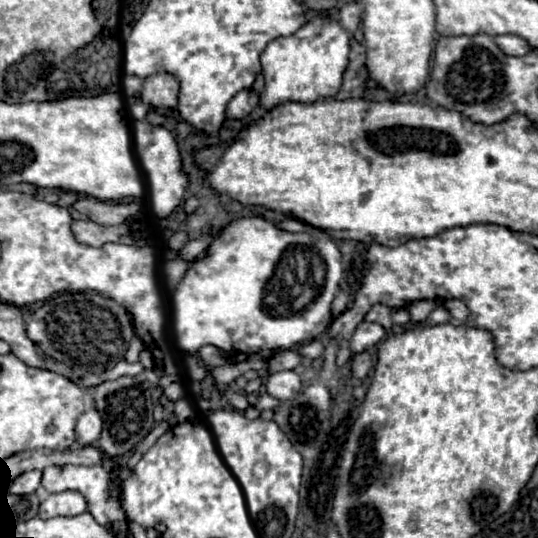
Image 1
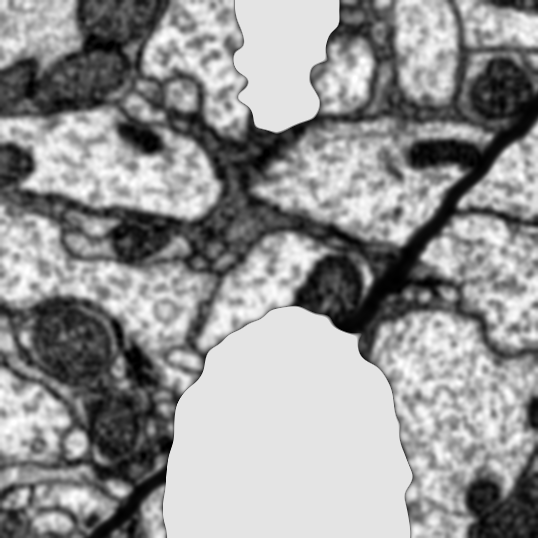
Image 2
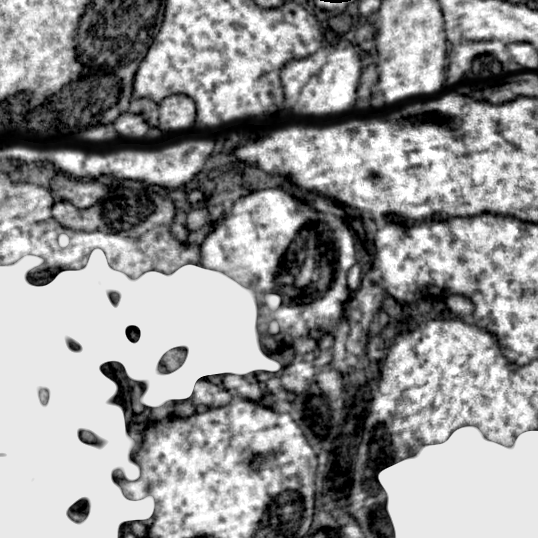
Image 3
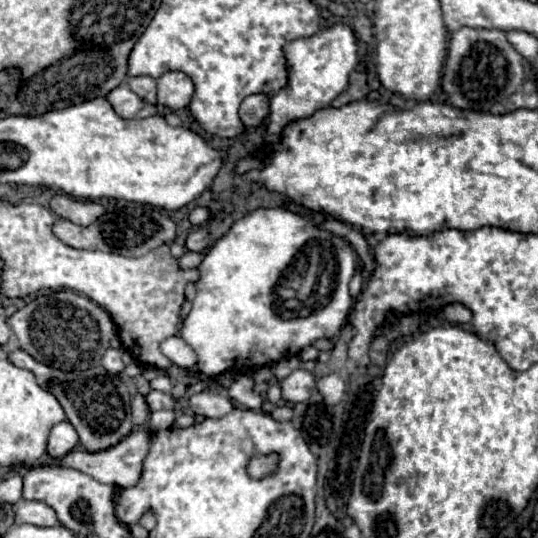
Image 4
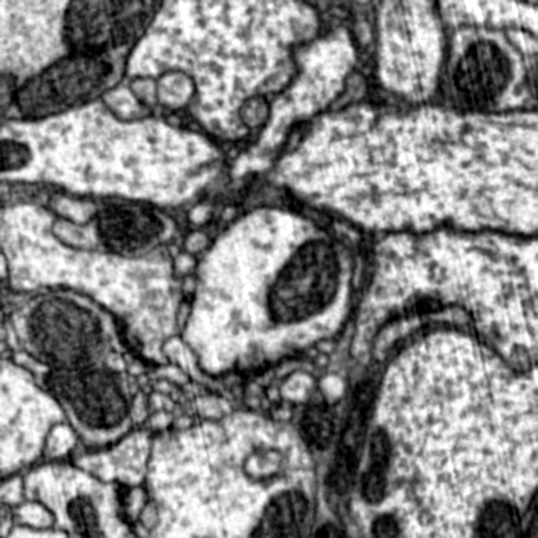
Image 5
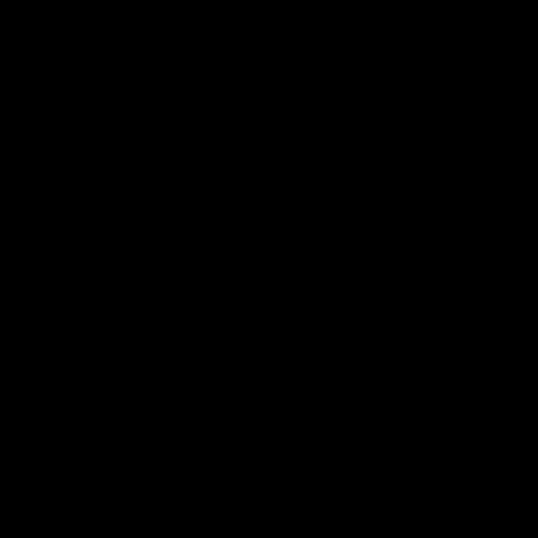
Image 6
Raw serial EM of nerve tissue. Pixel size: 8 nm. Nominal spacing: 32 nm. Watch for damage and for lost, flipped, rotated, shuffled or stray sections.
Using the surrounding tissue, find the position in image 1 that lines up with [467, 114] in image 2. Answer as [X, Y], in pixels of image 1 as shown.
[441, 99]

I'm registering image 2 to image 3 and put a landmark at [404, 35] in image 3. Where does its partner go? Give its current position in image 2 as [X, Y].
[418, 36]

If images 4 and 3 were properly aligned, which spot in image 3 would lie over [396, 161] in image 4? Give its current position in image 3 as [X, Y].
[394, 142]

